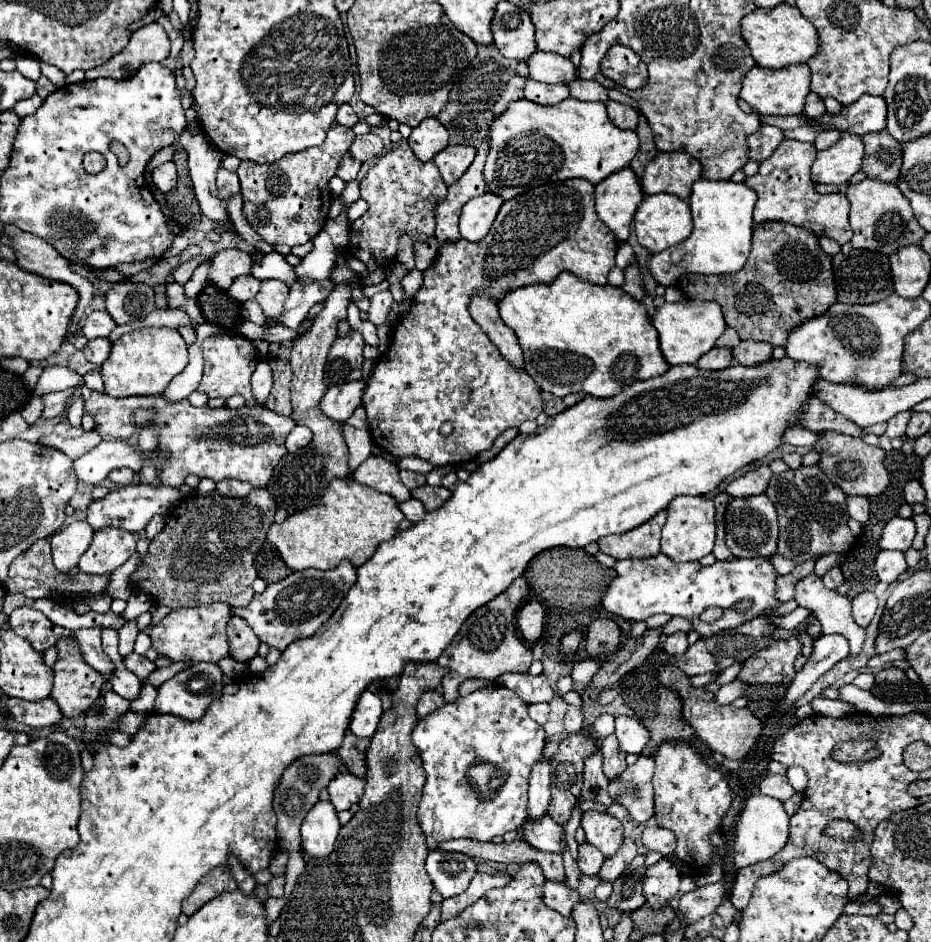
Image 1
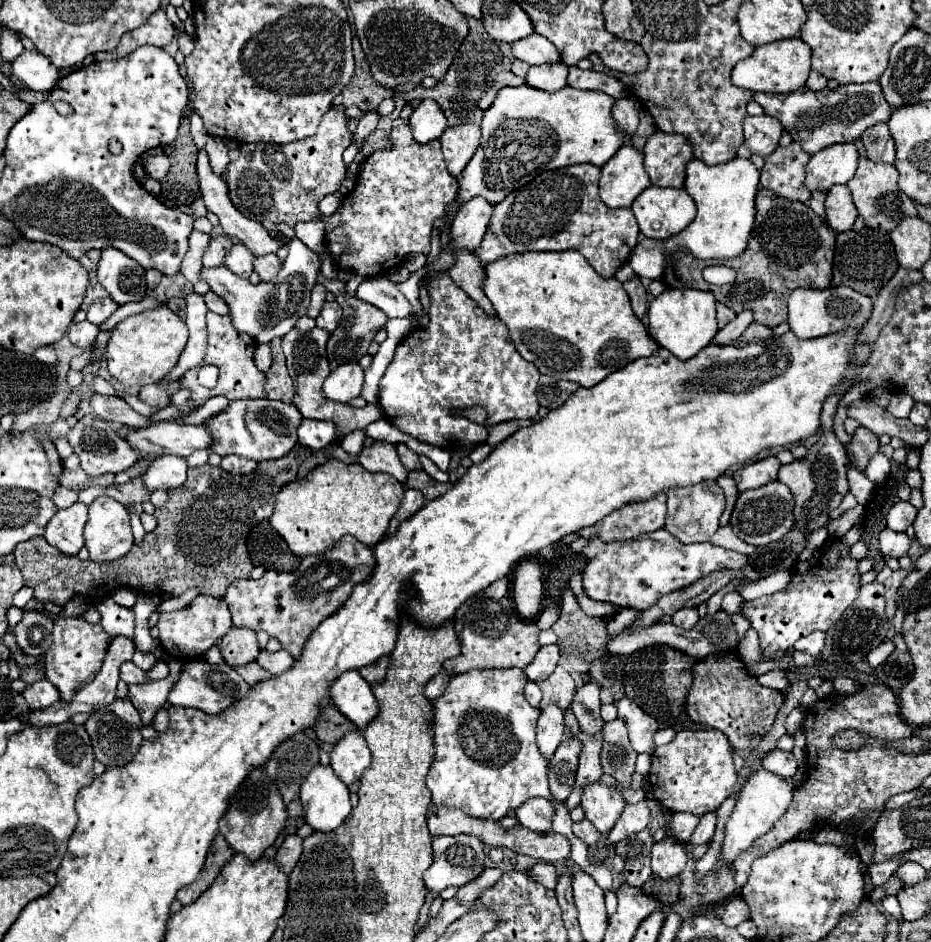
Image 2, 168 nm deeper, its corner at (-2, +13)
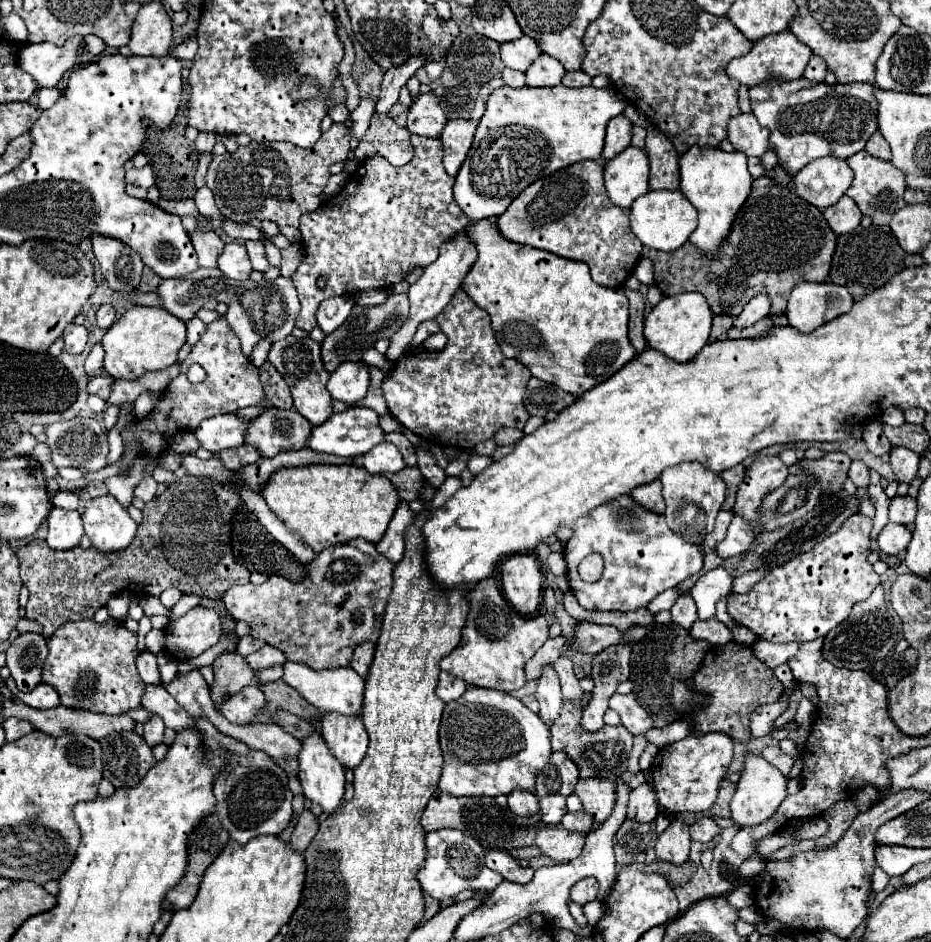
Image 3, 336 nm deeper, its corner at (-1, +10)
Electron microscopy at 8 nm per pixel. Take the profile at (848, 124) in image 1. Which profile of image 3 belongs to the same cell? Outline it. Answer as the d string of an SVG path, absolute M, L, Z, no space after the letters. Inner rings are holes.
M805 77L793 79L793 81L763 81L755 87L749 89L749 99L751 99L751 111L757 117L757 121L769 129L769 143L771 151L779 157L779 165L789 171L789 175L795 175L801 171L809 161L817 157L837 157L837 159L847 159L855 155L857 151L865 149L865 143L869 135L877 131L877 101L873 95L875 87L867 83L853 83L853 85L827 85L827 83L813 83Z

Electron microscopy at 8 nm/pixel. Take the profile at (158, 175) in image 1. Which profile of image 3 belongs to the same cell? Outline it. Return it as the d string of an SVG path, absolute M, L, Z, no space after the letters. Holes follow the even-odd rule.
M133 167L133 169L125 171L125 183L133 183L133 185L139 185L139 187L151 187L155 183L151 167L143 167L143 169Z

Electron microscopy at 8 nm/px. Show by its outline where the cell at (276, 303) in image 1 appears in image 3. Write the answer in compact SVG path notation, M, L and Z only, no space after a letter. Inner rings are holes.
M245 241L245 247L247 247L247 253L249 253L249 259L251 259L253 269L265 273L269 269L269 261L265 257L263 243L261 241Z

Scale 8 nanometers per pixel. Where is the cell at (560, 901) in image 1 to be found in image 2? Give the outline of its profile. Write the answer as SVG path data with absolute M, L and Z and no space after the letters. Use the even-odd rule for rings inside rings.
M538 862L534 864L530 870L530 876L534 880L538 880L542 886L546 886L548 890L556 890L556 880L558 880L558 874L556 874L556 866L552 864L546 864L546 862Z

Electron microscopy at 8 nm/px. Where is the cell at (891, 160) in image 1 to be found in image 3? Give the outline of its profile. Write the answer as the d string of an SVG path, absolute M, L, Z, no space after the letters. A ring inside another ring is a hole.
M875 131L875 133L869 137L865 149L867 149L867 153L871 153L873 157L879 157L879 159L885 159L885 161L891 159L891 149L889 149L887 141L881 137L879 131Z

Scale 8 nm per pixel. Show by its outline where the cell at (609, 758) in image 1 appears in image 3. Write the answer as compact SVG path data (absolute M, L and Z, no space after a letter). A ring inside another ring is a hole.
M589 693L583 695L583 705L575 705L575 703L563 699L559 719L555 719L549 727L551 745L553 745L553 751L563 751L571 757L571 761L577 765L581 777L603 777L603 779L613 781L615 777L619 777L627 771L627 759L629 759L631 747L633 747L633 735L623 725L617 725L617 727L605 725L593 733L585 731L581 727L581 713L589 701L591 701Z

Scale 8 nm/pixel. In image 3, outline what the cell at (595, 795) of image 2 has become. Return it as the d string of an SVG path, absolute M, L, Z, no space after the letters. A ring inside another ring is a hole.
M599 777L579 779L579 783L575 785L575 795L581 799L583 809L593 817L593 821L603 823L613 811L615 783Z

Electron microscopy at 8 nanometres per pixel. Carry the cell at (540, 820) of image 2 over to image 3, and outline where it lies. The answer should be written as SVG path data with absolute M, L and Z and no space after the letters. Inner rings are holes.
M515 789L507 795L507 799L509 799L509 809L519 817L527 817L539 811L539 799L531 791Z

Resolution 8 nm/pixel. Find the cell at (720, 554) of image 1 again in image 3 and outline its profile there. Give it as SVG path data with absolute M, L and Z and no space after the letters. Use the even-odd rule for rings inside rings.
M735 465L735 467L731 467L731 469L725 469L725 471L721 473L721 477L723 477L723 481L727 483L727 499L725 499L725 503L723 503L721 509L723 509L723 511L733 511L733 503L735 503L737 489L739 489L743 477L745 477L745 467L743 467L743 465Z

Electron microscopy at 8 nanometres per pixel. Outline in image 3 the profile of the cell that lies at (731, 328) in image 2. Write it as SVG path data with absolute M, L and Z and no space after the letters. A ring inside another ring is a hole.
M759 293L757 297L753 297L753 299L745 305L745 309L741 311L741 315L739 315L737 321L735 321L735 327L737 327L737 329L749 327L749 325L753 325L755 321L767 317L769 311L771 311L771 299L769 299L769 295L767 295L767 293Z

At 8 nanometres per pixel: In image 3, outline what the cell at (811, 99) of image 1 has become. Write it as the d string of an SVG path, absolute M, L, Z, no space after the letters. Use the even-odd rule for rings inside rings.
M813 55L811 59L809 59L809 63L807 63L807 67L805 67L805 77L807 79L811 79L811 81L817 81L817 83L821 83L823 79L825 79L825 71L827 71L827 65L825 65L825 61L819 57L819 55Z

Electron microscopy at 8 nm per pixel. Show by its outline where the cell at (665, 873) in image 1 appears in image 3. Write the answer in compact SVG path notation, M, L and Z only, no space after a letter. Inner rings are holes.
M673 819L671 825L657 837L655 853L657 859L683 865L689 857L689 825L683 819Z

